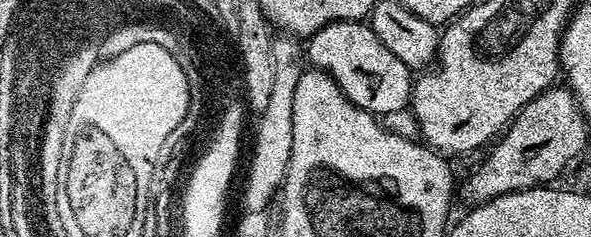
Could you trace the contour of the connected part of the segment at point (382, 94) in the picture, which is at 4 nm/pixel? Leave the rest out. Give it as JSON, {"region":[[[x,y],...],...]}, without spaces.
{"region":[[[365,21],[333,22],[310,35],[304,54],[309,65],[322,70],[336,80],[338,87],[360,108],[369,114],[383,116],[407,109],[412,102],[412,72],[396,60]]]}

